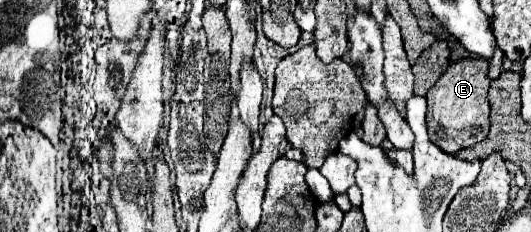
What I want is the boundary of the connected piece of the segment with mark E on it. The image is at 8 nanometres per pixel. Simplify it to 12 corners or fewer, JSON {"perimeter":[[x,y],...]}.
{"perimeter":[[486,59],[428,91],[430,139],[454,155],[490,129]]}

